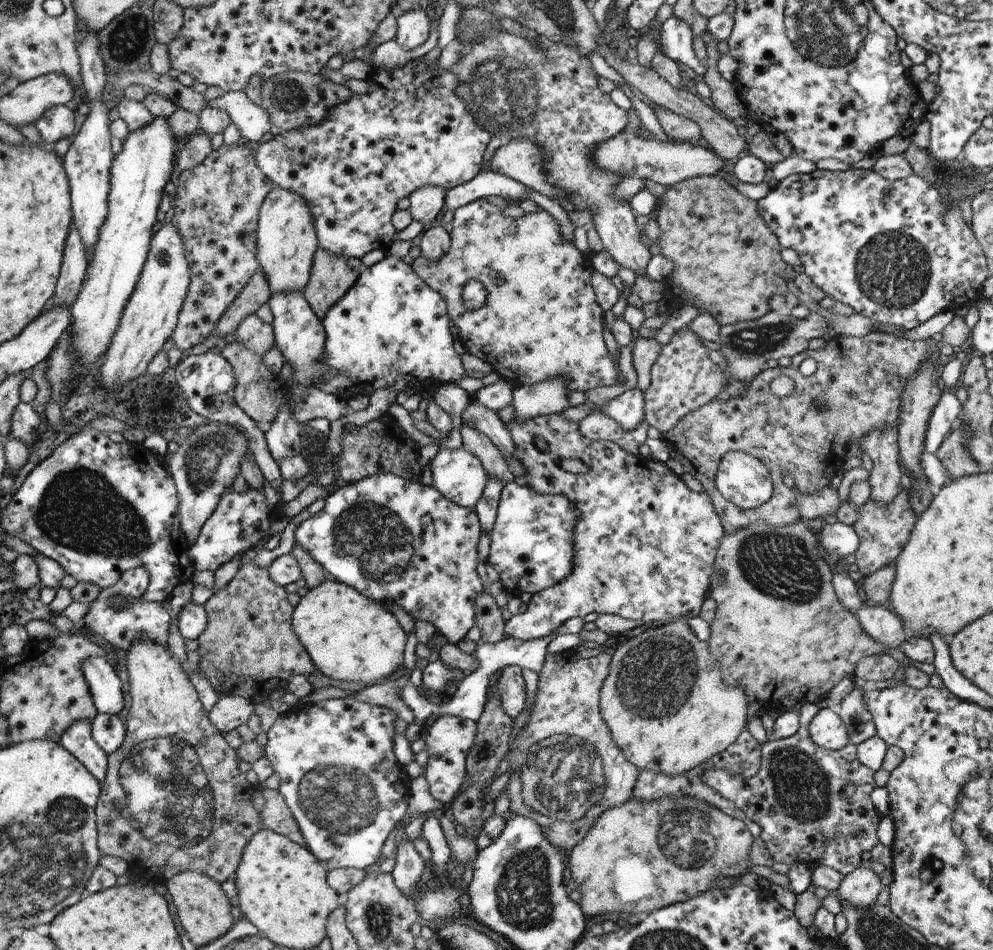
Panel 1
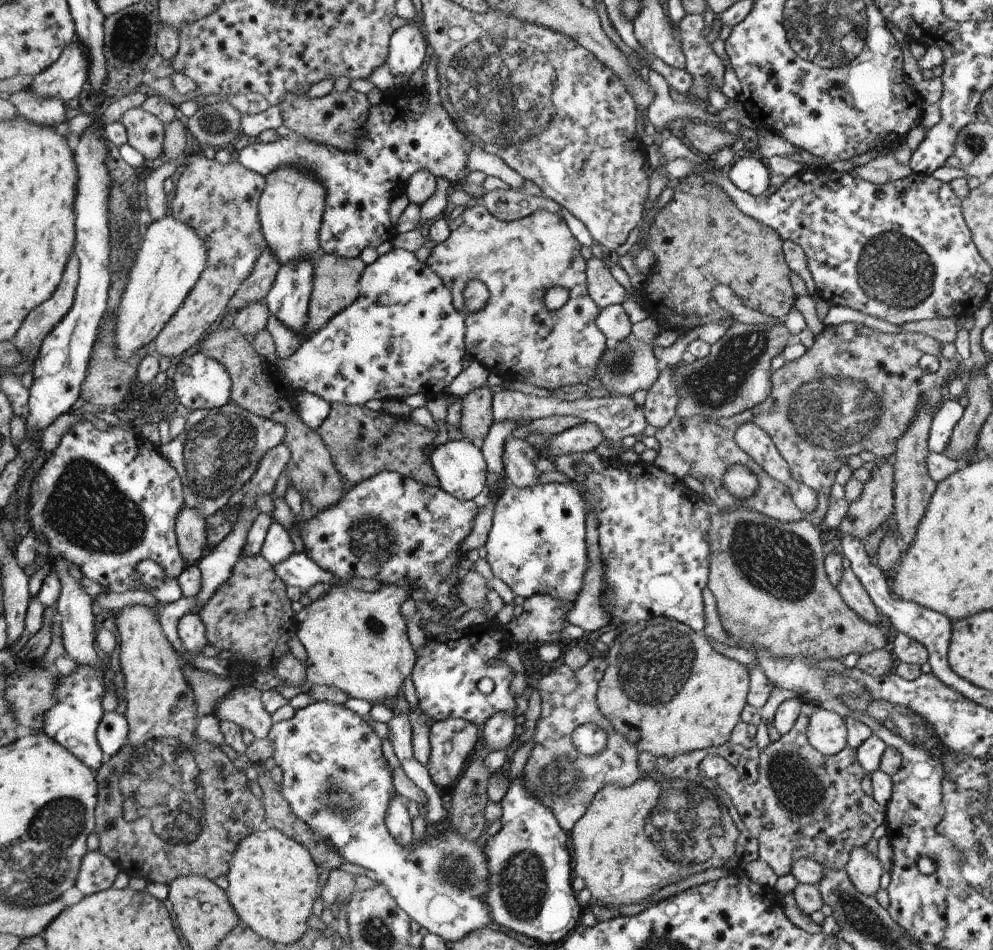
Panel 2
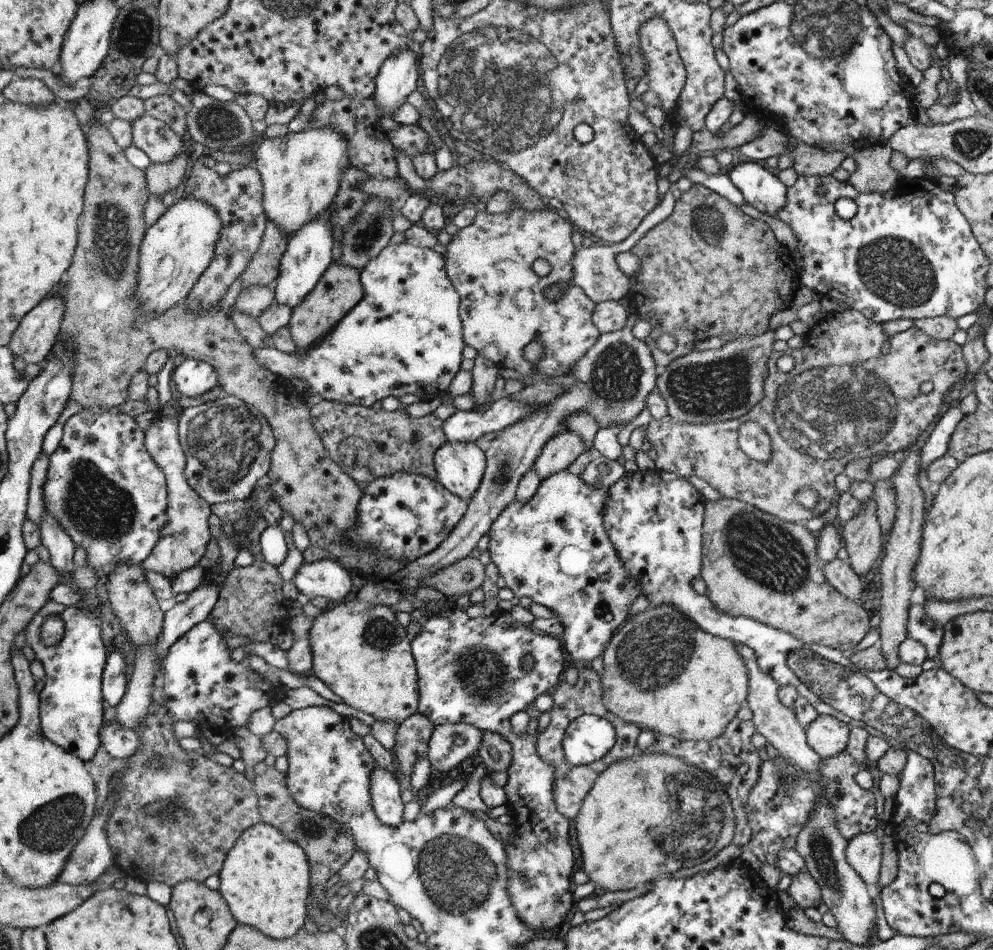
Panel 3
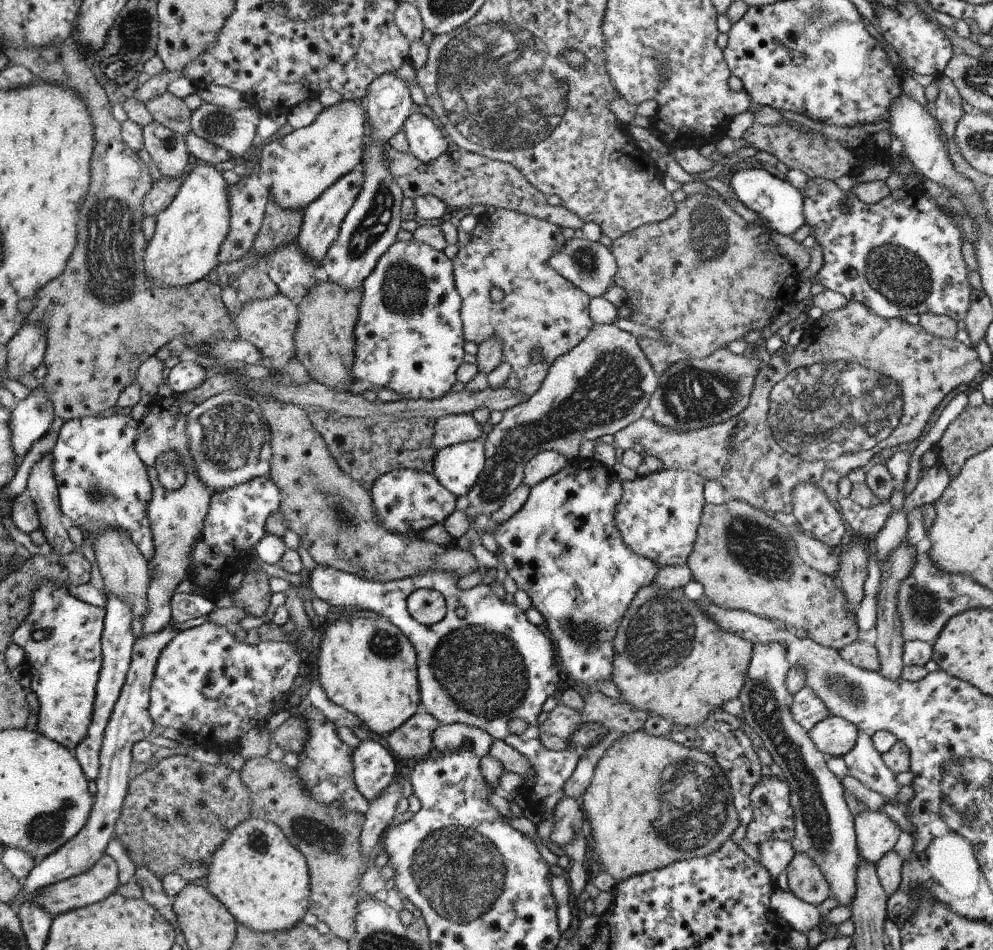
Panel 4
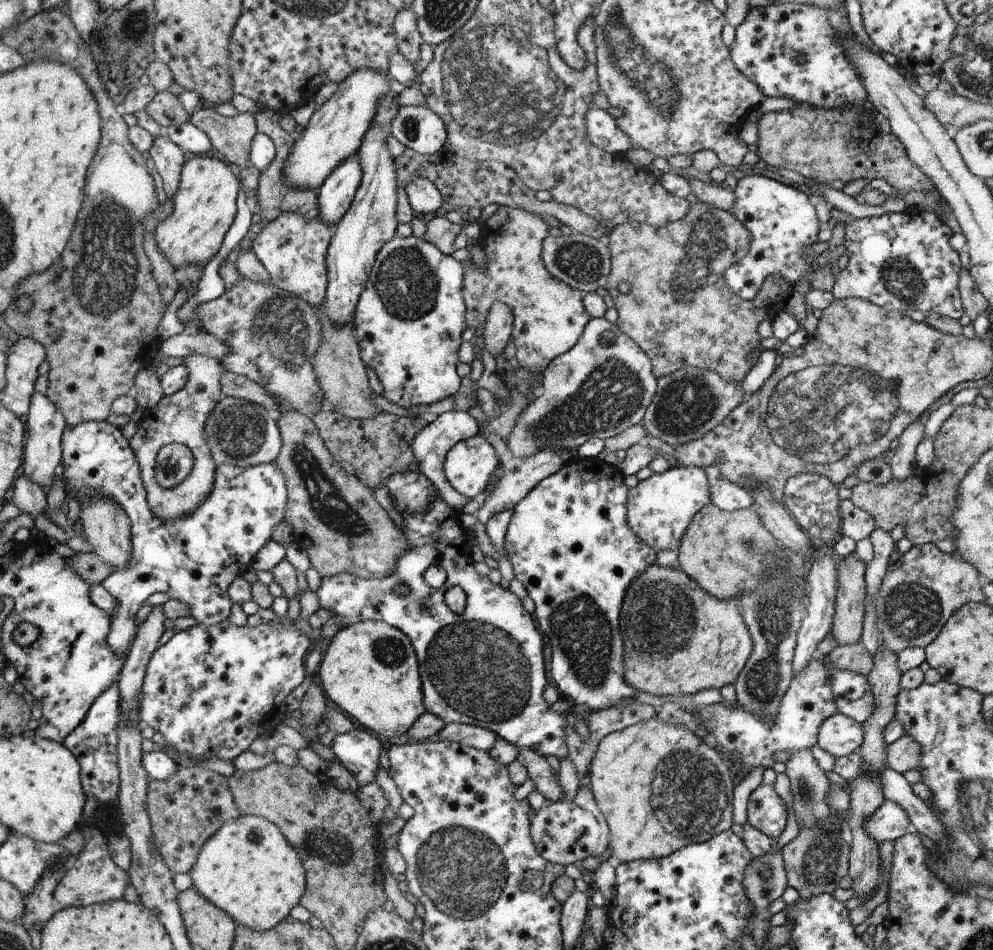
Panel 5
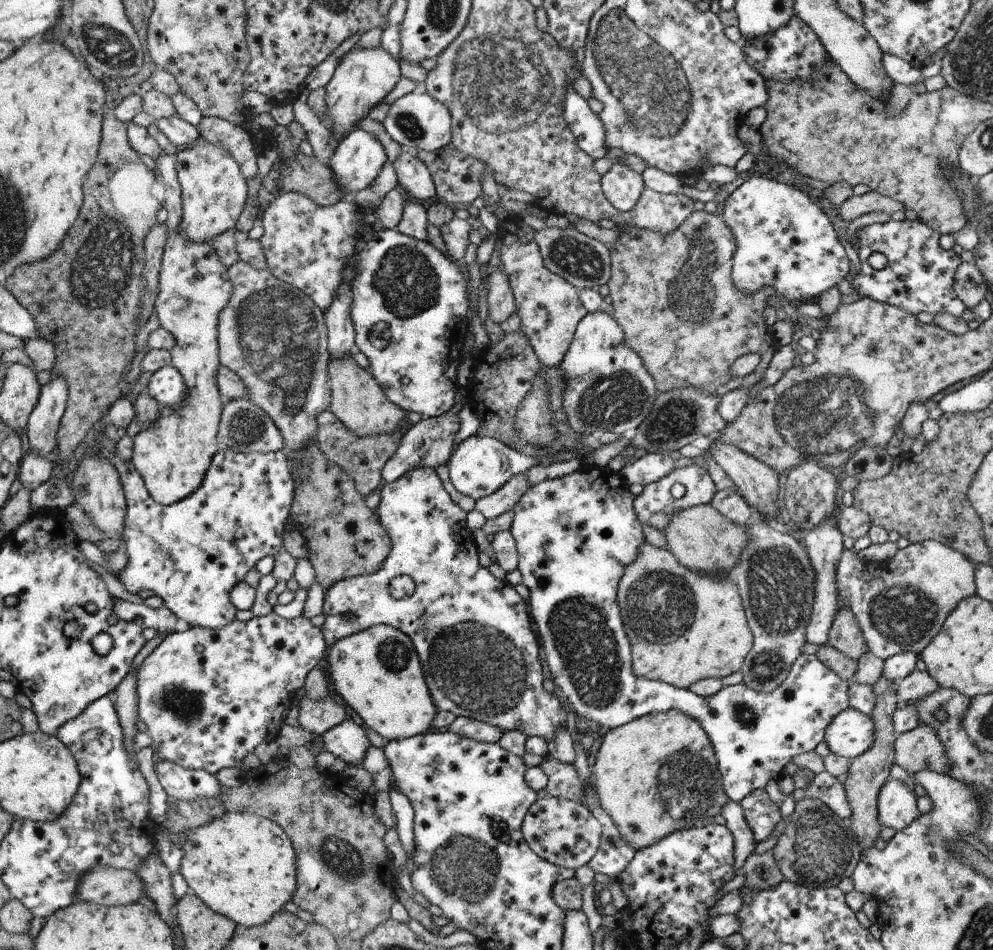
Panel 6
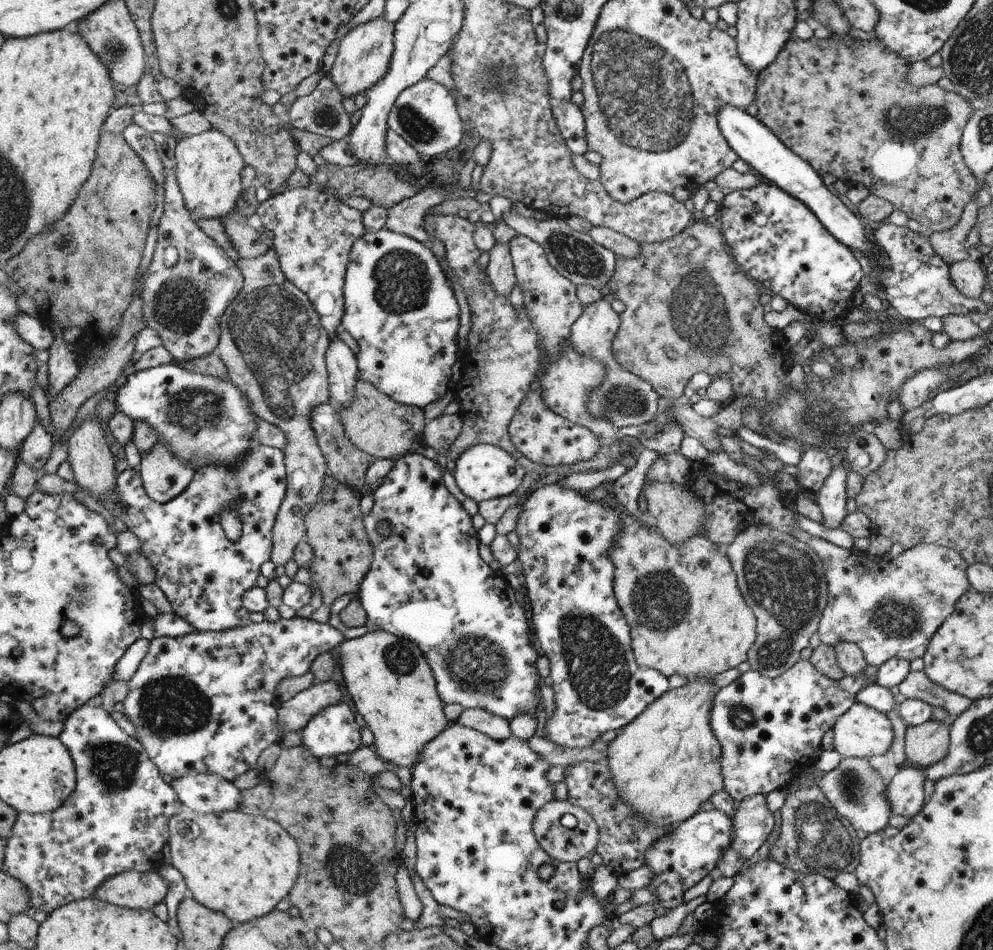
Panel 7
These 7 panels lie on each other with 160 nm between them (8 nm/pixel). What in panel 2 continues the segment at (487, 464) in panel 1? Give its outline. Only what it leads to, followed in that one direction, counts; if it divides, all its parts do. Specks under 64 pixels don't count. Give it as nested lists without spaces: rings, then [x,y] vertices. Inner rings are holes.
[[[486,384],[461,397],[459,429],[468,441],[485,440],[494,426],[492,417],[492,392]]]

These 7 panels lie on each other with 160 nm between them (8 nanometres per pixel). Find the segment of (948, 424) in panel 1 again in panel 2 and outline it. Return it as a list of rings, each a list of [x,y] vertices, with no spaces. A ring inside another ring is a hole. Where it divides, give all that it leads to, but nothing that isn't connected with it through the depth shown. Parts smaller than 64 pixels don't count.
[[[952,397],[952,400],[942,402],[942,406],[931,420],[928,444],[929,450],[935,453],[944,453],[949,443],[952,431],[963,415],[965,408]]]

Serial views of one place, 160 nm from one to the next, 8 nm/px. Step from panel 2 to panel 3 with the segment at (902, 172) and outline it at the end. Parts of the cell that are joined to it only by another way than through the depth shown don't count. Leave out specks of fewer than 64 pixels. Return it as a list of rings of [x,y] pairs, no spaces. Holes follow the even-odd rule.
[[[870,142],[856,146],[853,158],[856,170],[848,182],[860,192],[885,193],[901,179],[890,164],[893,148],[887,142]]]

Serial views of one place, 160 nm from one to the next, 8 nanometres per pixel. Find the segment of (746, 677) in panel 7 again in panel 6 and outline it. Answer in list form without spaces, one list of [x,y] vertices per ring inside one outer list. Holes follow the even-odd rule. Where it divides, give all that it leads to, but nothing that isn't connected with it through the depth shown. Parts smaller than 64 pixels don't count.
[[[584,465],[562,477],[546,479],[531,486],[515,504],[509,531],[519,554],[517,569],[522,573],[522,583],[530,591],[532,618],[540,640],[543,640],[548,673],[554,684],[564,692],[578,719],[594,720],[604,731],[622,727],[650,713],[672,709],[700,720],[708,736],[712,736],[712,744],[716,744],[715,757],[725,793],[730,800],[740,803],[751,792],[764,788],[770,779],[780,778],[784,766],[793,756],[810,752],[824,740],[828,724],[849,707],[849,681],[842,680],[818,656],[807,653],[802,653],[795,660],[788,680],[769,693],[757,693],[742,682],[722,687],[711,697],[701,697],[690,689],[677,689],[662,681],[636,676],[631,639],[624,628],[618,601],[620,580],[646,542],[644,526],[636,516],[634,502],[628,485],[613,476],[608,467]]]

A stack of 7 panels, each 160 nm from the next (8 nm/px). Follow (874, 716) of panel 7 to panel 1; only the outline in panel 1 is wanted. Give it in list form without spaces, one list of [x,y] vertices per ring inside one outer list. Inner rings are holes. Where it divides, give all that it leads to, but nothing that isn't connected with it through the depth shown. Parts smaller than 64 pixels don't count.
[[[823,708],[810,724],[811,739],[828,750],[841,749],[849,743],[849,736],[836,708]]]

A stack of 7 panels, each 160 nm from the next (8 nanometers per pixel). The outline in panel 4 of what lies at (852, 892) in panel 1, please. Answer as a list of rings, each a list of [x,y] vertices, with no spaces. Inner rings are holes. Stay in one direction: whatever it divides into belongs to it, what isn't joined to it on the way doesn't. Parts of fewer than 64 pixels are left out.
[[[866,810],[854,817],[853,821],[859,858],[866,863],[876,864],[895,847],[902,833],[884,812]]]

